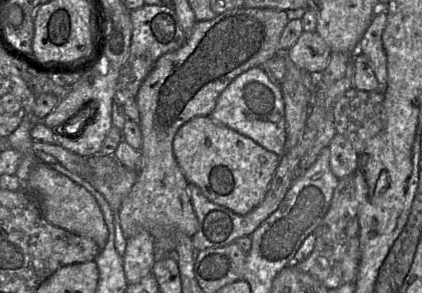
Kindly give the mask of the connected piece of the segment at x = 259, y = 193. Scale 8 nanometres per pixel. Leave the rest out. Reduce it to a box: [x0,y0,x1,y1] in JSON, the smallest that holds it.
[173,116,281,215]

